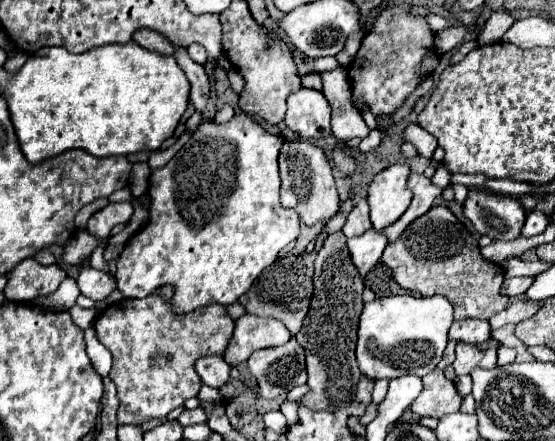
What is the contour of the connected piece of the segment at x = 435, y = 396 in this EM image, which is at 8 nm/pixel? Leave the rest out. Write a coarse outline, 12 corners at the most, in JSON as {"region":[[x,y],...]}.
{"region":[[440,368],[424,376],[414,400],[418,416],[456,412],[462,396]]}

